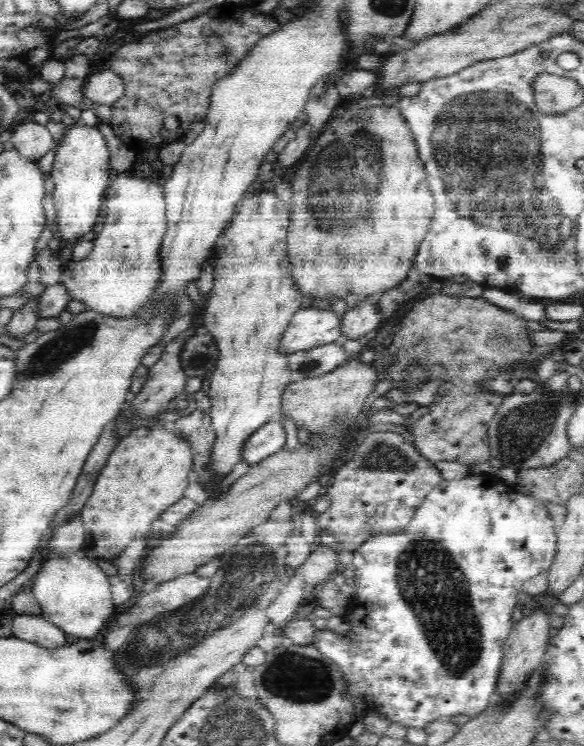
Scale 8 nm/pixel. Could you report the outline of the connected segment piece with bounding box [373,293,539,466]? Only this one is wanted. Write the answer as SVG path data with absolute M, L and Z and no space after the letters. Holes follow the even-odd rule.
M428 294L428 298L424 298L422 302L418 302L412 310L410 310L410 314L406 314L404 318L402 318L402 322L396 326L396 332L394 332L394 336L391 340L388 340L385 344L386 350L384 352L377 352L374 355L373 360L377 363L377 373L378 373L378 381L382 380L387 375L392 378L392 386L394 381L400 380L400 377L403 373L403 368L406 368L407 364L410 364L411 360L415 358L420 358L422 362L428 365L430 369L430 379L431 378L442 378L443 384L441 384L438 388L437 394L435 394L435 401L430 404L430 410L428 413L424 414L417 422L411 422L410 419L406 420L406 423L403 425L410 434L413 435L412 446L415 447L415 450L419 452L424 458L427 458L430 462L435 463L438 460L454 460L459 462L460 464L466 464L471 466L473 464L477 464L479 462L488 461L491 458L490 451L488 450L488 445L482 441L482 436L487 434L487 430L490 424L490 421L494 418L496 411L498 410L499 405L502 404L502 401L506 398L506 394L490 394L489 392L485 392L483 390L483 382L494 375L499 373L500 369L504 367L508 367L510 371L512 371L512 380L516 380L519 382L524 382L525 380L530 380L530 382L534 381L534 372L536 369L536 364L534 364L534 354L539 350L535 348L532 343L530 343L530 330L526 329L527 322L524 318L520 319L514 315L511 311L504 310L499 306L494 304L490 304L487 300L484 300L481 296L478 298L460 298L460 297L453 297L450 295L442 294ZM388 356L395 356L395 362L386 367L386 358Z

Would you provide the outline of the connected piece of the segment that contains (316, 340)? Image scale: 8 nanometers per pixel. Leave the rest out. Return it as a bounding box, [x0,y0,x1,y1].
[280,309,342,355]

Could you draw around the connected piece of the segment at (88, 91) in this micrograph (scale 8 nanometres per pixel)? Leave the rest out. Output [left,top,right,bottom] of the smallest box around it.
[83,69,124,105]

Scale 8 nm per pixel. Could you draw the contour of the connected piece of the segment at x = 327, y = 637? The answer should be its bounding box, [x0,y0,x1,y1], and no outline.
[313,474,559,730]

